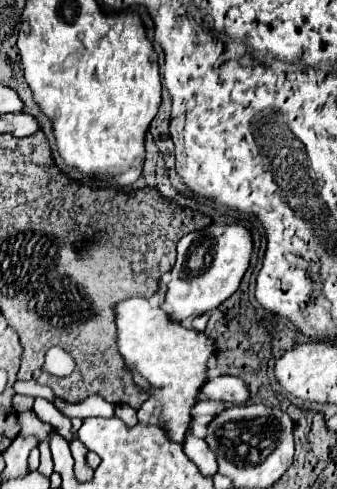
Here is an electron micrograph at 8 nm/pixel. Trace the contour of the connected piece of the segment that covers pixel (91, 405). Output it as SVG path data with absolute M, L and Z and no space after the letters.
M89 396L81 404L69 404L61 398L55 398L53 404L65 416L101 416L101 418L113 418L115 416L115 406L105 402L99 396Z

